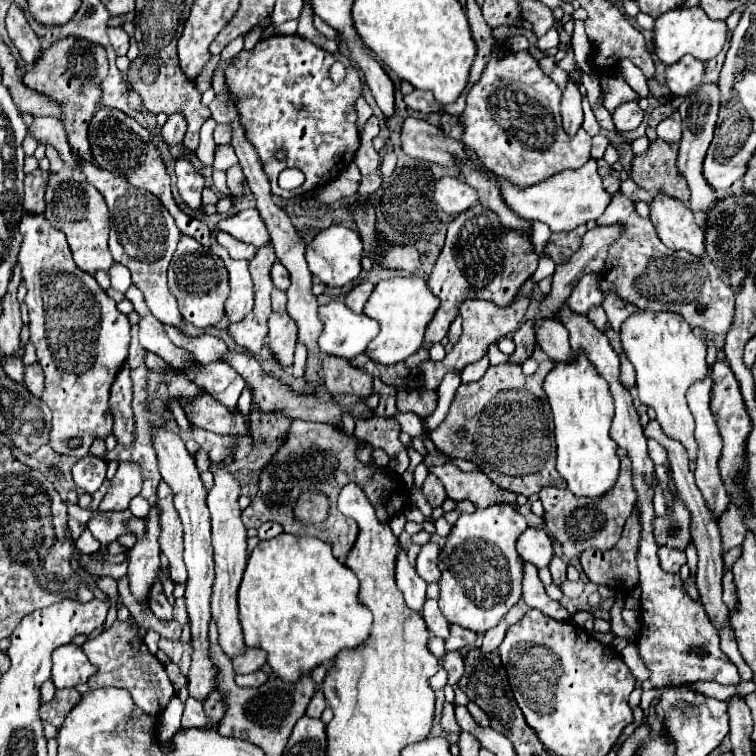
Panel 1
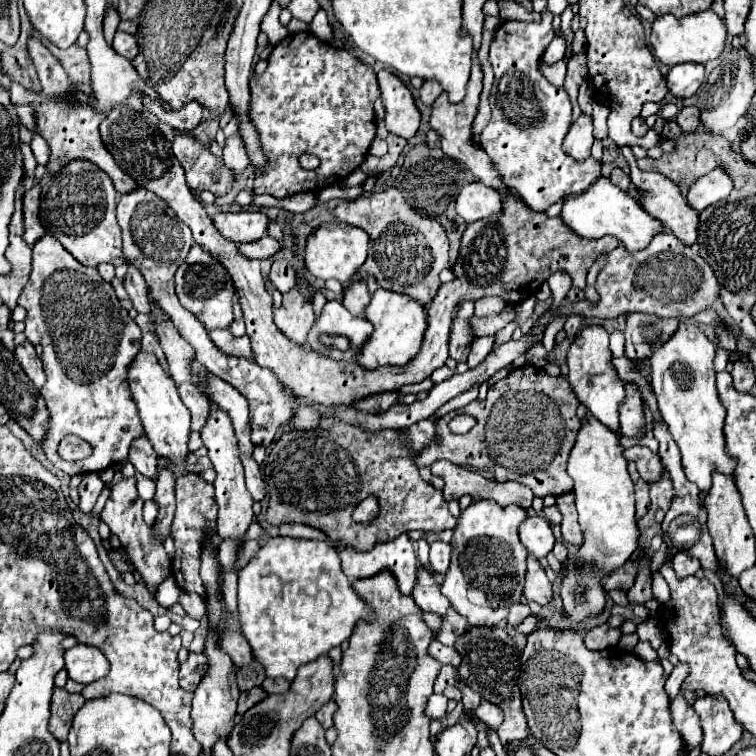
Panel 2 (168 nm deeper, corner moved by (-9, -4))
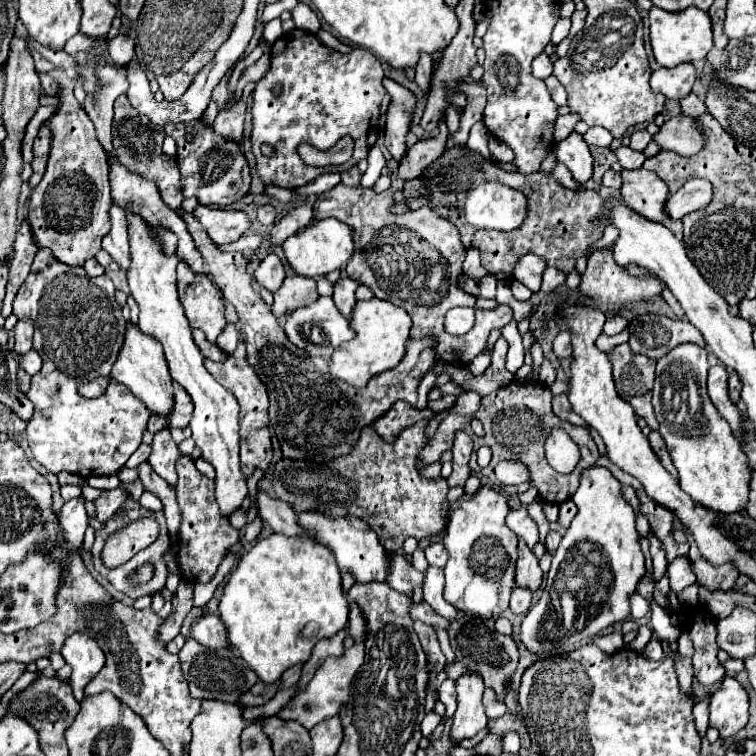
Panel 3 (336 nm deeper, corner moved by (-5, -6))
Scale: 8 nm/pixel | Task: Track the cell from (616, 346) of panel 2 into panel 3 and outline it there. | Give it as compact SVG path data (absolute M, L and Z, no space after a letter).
M612 316L606 320L604 324L604 334L606 336L614 336L614 334L620 334L622 330L628 328L628 320L622 318L622 316Z

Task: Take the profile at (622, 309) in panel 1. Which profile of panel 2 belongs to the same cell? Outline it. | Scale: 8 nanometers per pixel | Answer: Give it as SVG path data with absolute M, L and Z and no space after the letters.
M628 314L626 320L626 358L648 358L652 346L662 346L676 334L680 322L676 318L656 318L652 314Z

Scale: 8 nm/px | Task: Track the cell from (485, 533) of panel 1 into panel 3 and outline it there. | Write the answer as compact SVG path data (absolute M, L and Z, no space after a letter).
M480 488L476 494L472 496L464 494L456 502L452 502L442 540L450 556L444 566L446 602L450 602L456 610L468 616L478 616L482 620L500 618L502 612L508 608L510 592L516 586L514 580L516 560L518 560L516 536L526 540L528 548L532 550L538 544L538 526L528 516L524 506L520 510L510 510L506 498L500 492L494 492L490 488Z

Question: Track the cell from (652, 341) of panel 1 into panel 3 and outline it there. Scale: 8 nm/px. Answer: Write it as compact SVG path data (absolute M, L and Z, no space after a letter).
M686 342L676 346L656 362L656 382L652 388L652 404L660 422L660 434L666 440L668 452L680 476L680 488L692 500L716 512L738 512L746 508L748 484L752 470L746 454L736 444L728 422L716 412L706 392L708 350Z

